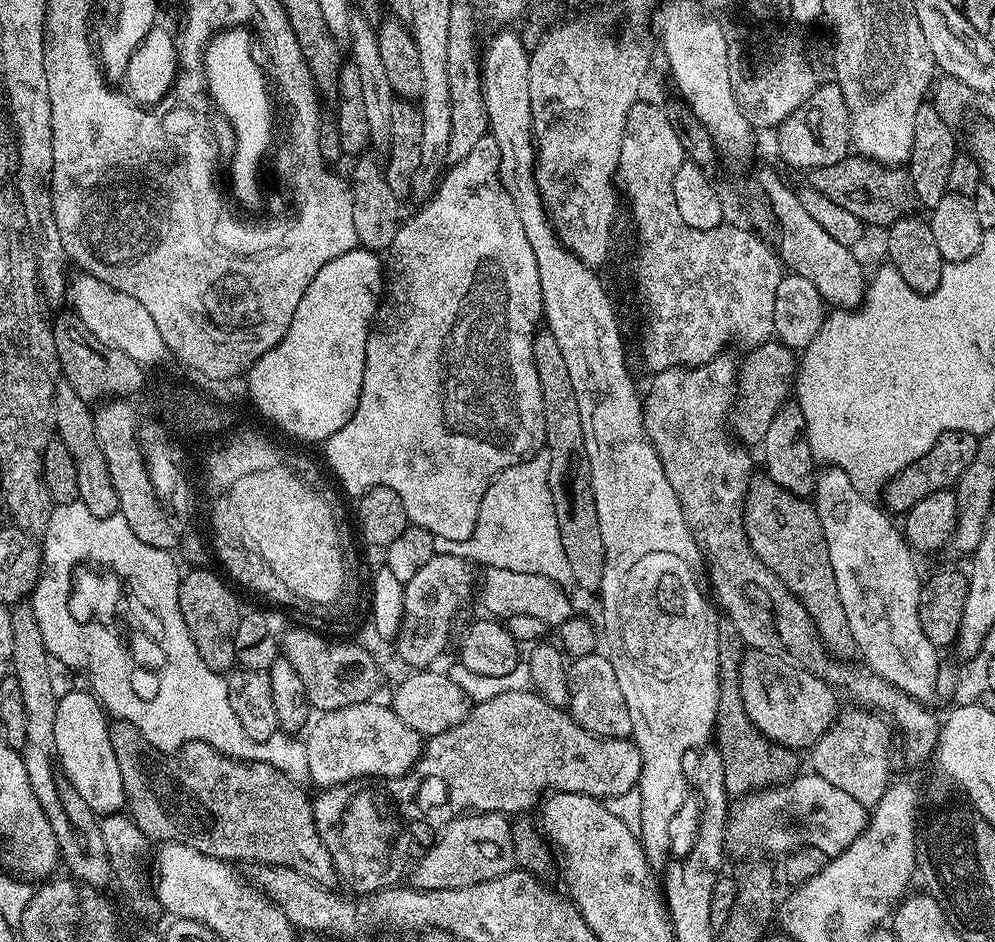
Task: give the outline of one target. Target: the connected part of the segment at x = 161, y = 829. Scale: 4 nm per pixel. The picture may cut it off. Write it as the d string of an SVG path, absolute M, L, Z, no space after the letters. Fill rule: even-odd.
M116 720L111 725L110 742L118 758L118 770L122 770L127 811L149 841L185 844L225 862L253 860L256 866L277 864L298 870L298 874L321 884L323 888L332 888L337 883L330 850L326 850L316 829L312 800L304 793L305 789L282 774L282 770L257 760L231 760L206 742L190 742L175 754L160 752L146 742L133 724L124 720Z

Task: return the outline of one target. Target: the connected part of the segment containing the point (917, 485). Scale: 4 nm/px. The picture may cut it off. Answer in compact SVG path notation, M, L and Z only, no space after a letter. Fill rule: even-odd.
M954 430L953 432L944 432L922 458L910 462L906 470L902 470L898 475L893 476L882 489L882 504L889 513L903 514L909 512L922 498L926 498L935 492L946 492L955 489L956 483L962 478L966 466L974 462L974 454L978 437L969 432Z

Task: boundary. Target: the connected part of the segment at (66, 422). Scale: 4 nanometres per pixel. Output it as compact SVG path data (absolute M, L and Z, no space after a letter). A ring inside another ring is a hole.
M59 379L55 386L55 433L63 440L76 466L78 499L95 517L110 517L119 511L120 503L110 479L109 466L96 437L95 413L89 401L81 398L68 380Z

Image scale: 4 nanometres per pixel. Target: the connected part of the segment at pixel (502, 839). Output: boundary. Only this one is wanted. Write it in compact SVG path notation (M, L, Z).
M477 812L459 816L457 820L452 820L444 825L443 832L421 851L424 853L418 856L415 863L411 865L411 887L419 888L421 892L426 890L450 890L451 888L477 884L483 880L493 880L515 869L518 864L516 841L513 825L508 825L508 820L507 815L498 812Z

